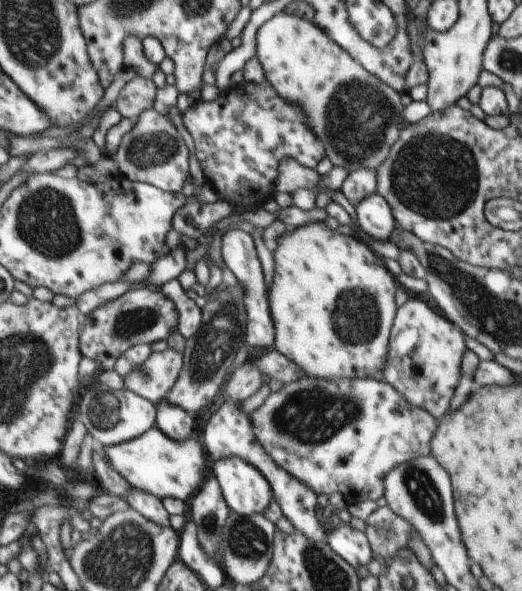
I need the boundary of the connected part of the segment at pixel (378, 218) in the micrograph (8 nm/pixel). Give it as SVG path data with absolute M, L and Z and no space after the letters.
M379 193L366 196L356 207L358 226L365 234L379 240L391 242L398 227L391 207Z

